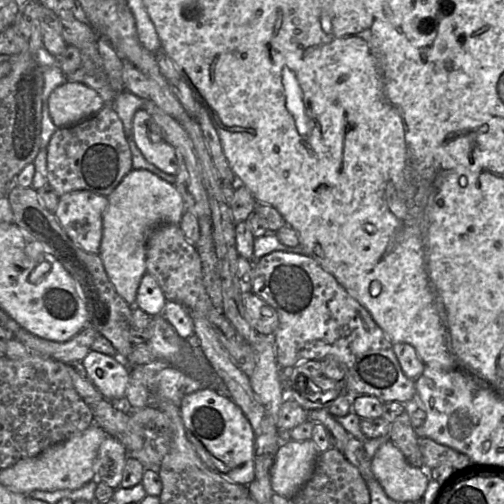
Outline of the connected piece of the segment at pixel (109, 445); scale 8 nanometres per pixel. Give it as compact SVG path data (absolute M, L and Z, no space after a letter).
M113 436L102 441L94 462L95 479L117 489L121 484L126 463L124 446Z

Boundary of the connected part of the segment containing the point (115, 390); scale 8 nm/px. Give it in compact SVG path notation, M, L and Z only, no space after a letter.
M89 351L81 361L97 390L109 401L124 398L129 382L129 367L119 356Z

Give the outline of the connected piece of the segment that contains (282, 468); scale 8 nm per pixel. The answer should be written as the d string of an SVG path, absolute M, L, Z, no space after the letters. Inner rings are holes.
M312 439L290 440L279 447L271 470L274 493L291 501L311 476L319 453Z

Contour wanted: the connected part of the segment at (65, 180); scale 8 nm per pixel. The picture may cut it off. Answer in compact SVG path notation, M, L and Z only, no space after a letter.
M105 105L96 114L79 123L58 128L46 149L48 184L59 197L76 190L88 190L107 197L132 170L132 155L123 124L112 105Z

